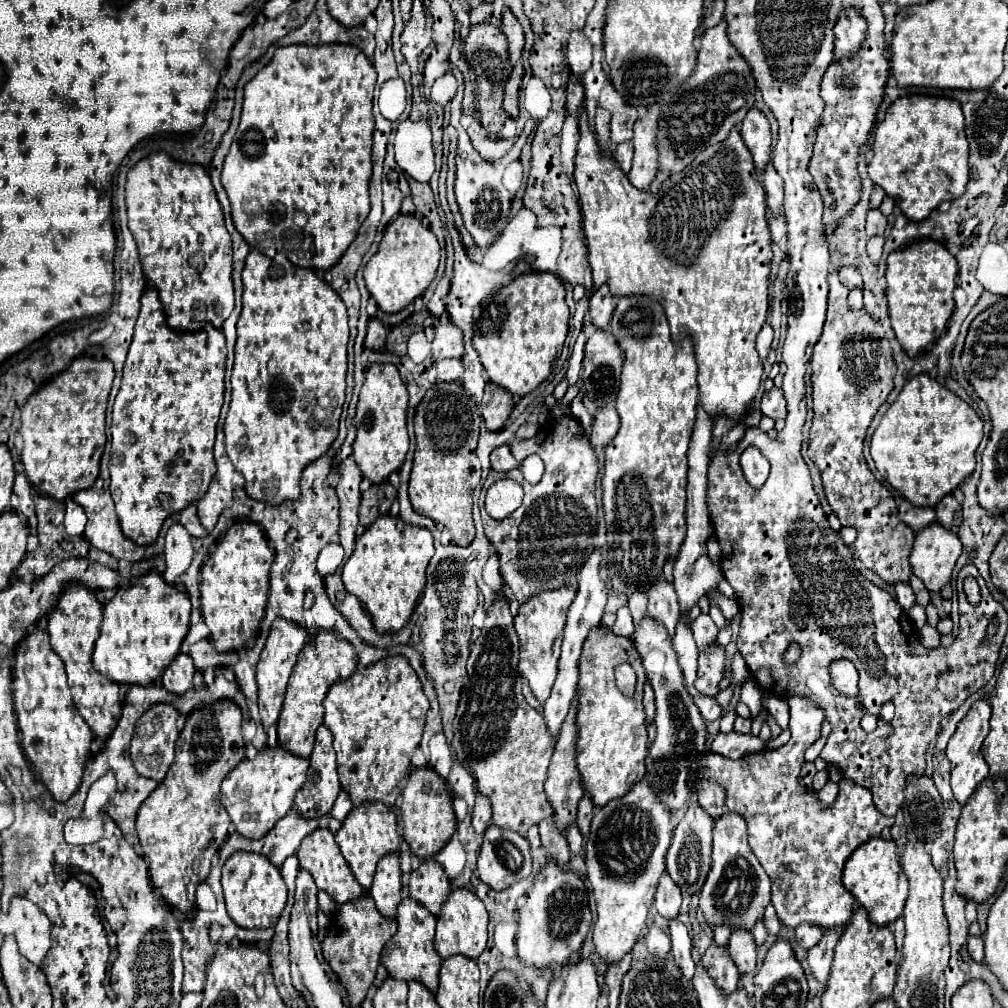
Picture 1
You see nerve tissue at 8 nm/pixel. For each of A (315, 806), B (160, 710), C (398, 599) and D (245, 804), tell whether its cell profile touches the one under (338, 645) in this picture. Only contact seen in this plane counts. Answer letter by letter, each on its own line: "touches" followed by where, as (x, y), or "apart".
A: touches (314, 741)
B: apart
C: apart
D: touches (292, 754)

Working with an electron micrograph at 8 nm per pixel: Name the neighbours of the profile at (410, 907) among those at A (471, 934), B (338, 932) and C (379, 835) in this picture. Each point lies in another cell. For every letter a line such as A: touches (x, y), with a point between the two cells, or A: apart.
A: touches (433, 941)
B: touches (388, 941)
C: apart

